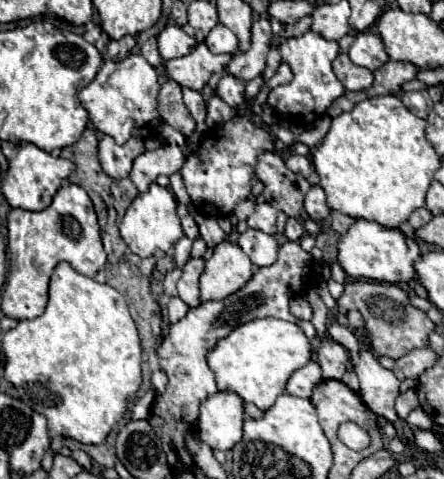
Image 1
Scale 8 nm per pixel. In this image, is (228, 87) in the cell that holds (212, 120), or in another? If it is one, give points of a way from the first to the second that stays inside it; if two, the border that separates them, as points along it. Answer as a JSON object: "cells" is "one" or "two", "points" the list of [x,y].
{"cells":"two","points":[[216,94],[219,97],[221,97],[221,99],[223,99],[223,101],[225,101],[227,105],[236,108]]}

